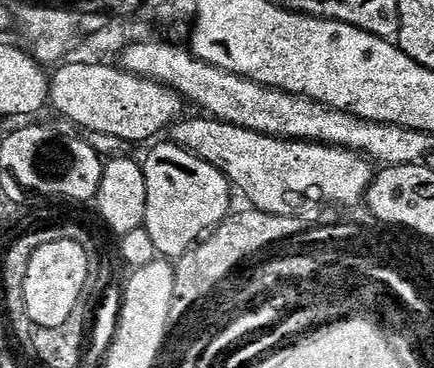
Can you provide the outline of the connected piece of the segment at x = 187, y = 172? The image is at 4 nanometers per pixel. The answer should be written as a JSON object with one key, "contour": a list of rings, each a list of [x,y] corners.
{"contour":[[[171,141],[164,142],[154,142],[145,159],[140,160],[145,182],[143,226],[154,242],[156,254],[166,260],[177,261],[194,250],[204,231],[213,231],[224,224],[231,211],[231,184],[222,171],[215,169],[215,165],[207,165],[207,161],[176,147]]]}

